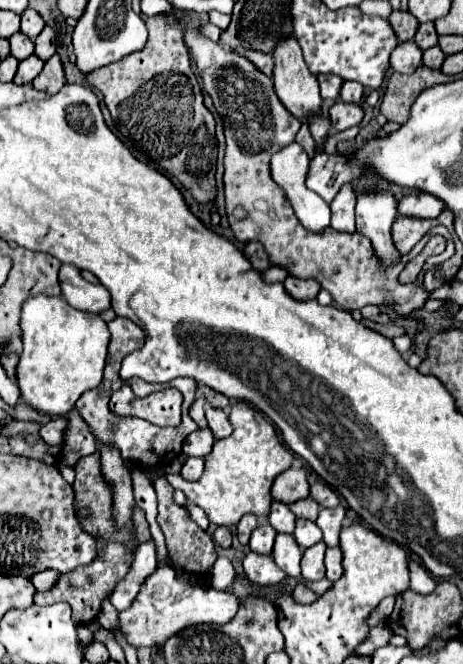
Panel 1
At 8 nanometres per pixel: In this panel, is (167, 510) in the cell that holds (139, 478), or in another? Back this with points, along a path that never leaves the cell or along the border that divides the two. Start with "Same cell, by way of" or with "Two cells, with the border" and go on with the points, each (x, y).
Two cells, with the border (153, 482), (156, 497), (158, 497), (157, 520), (158, 525), (160, 525), (160, 529), (162, 529), (162, 533), (165, 537), (168, 557)

